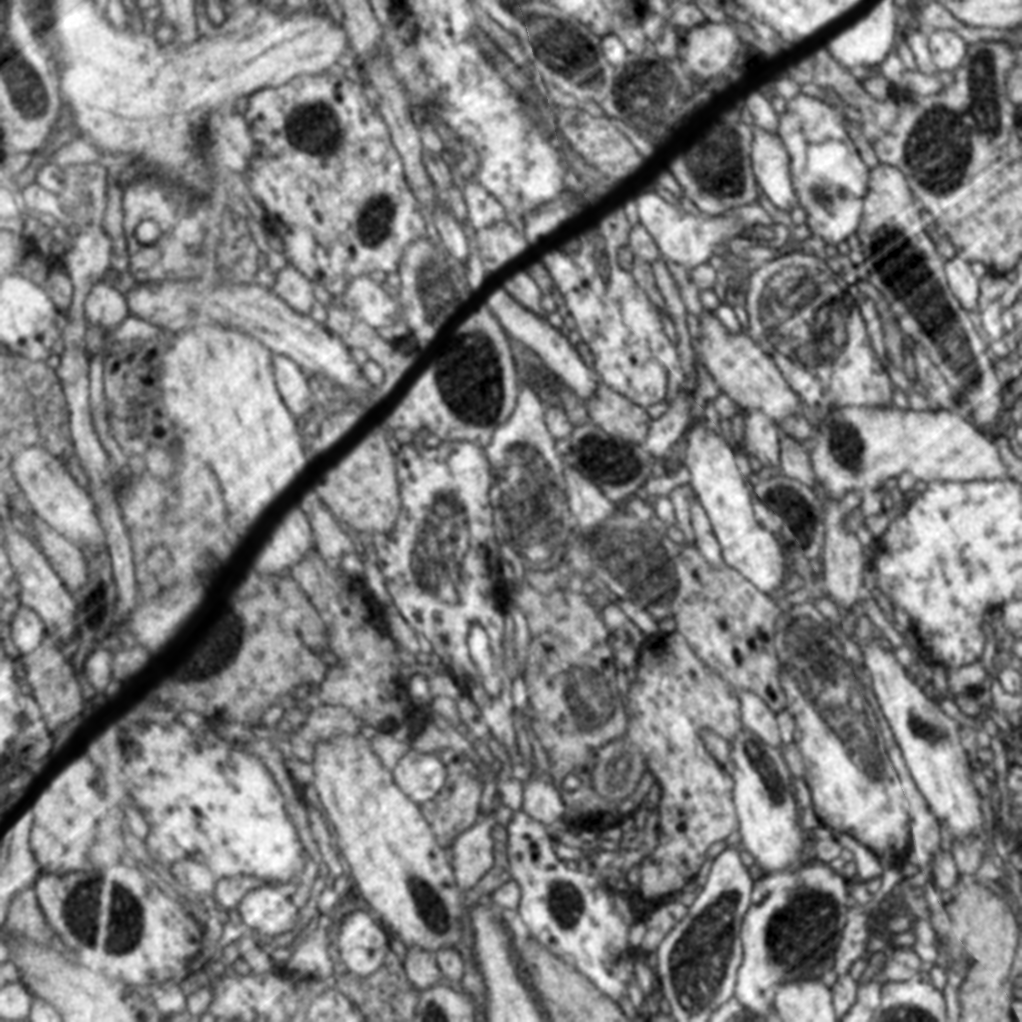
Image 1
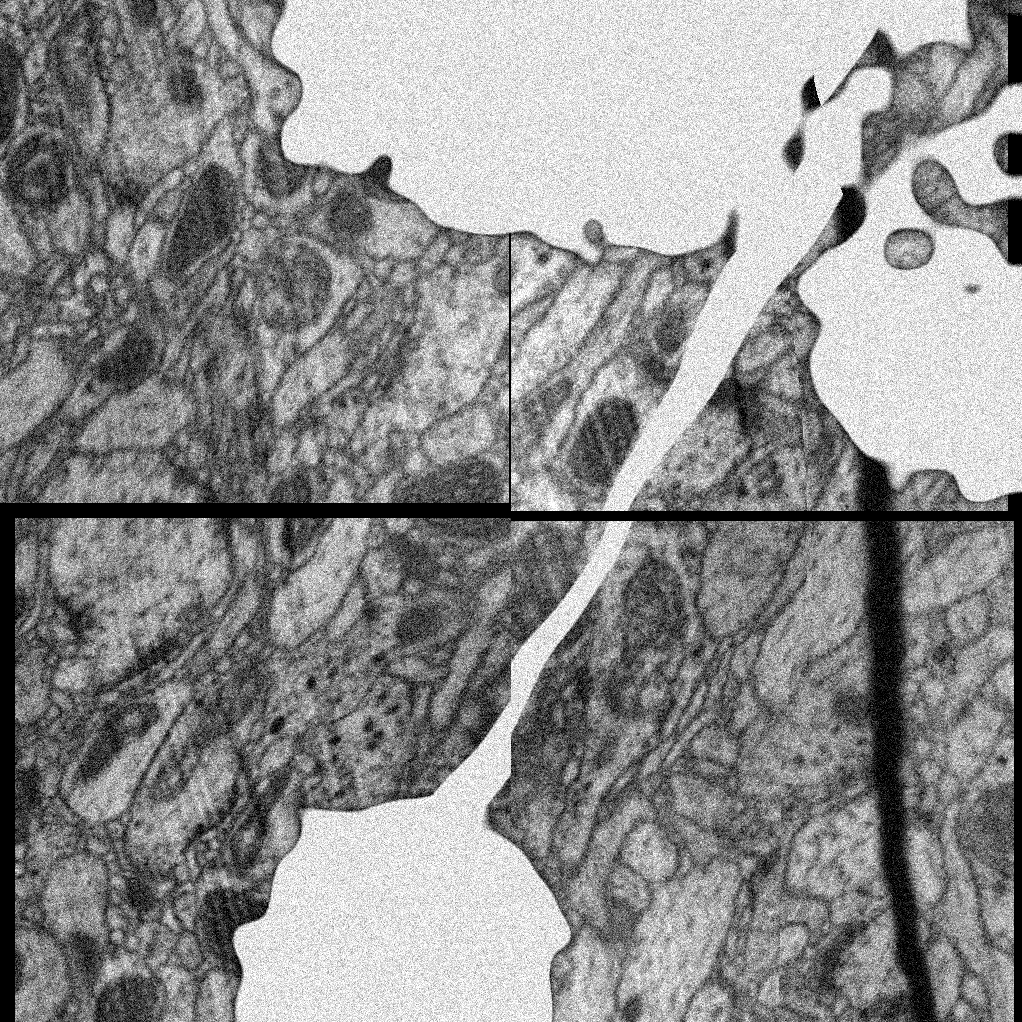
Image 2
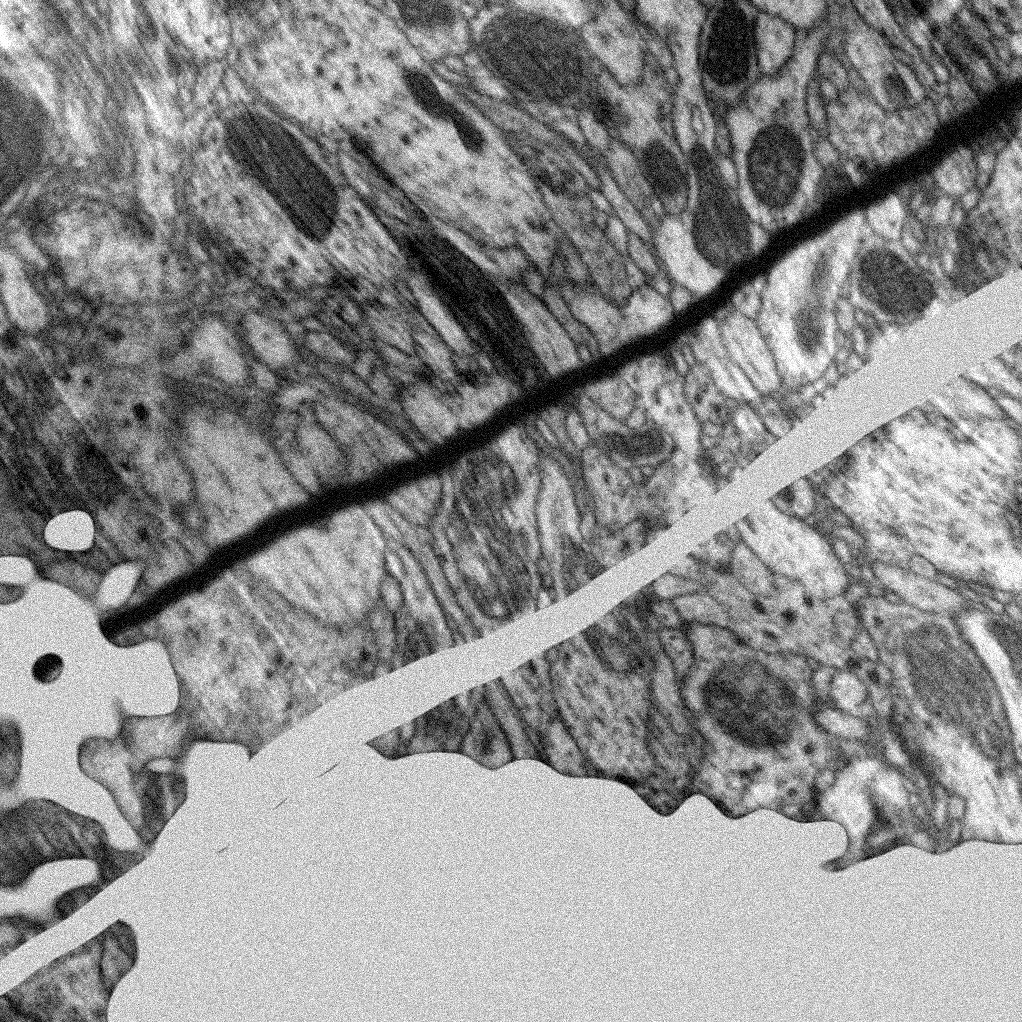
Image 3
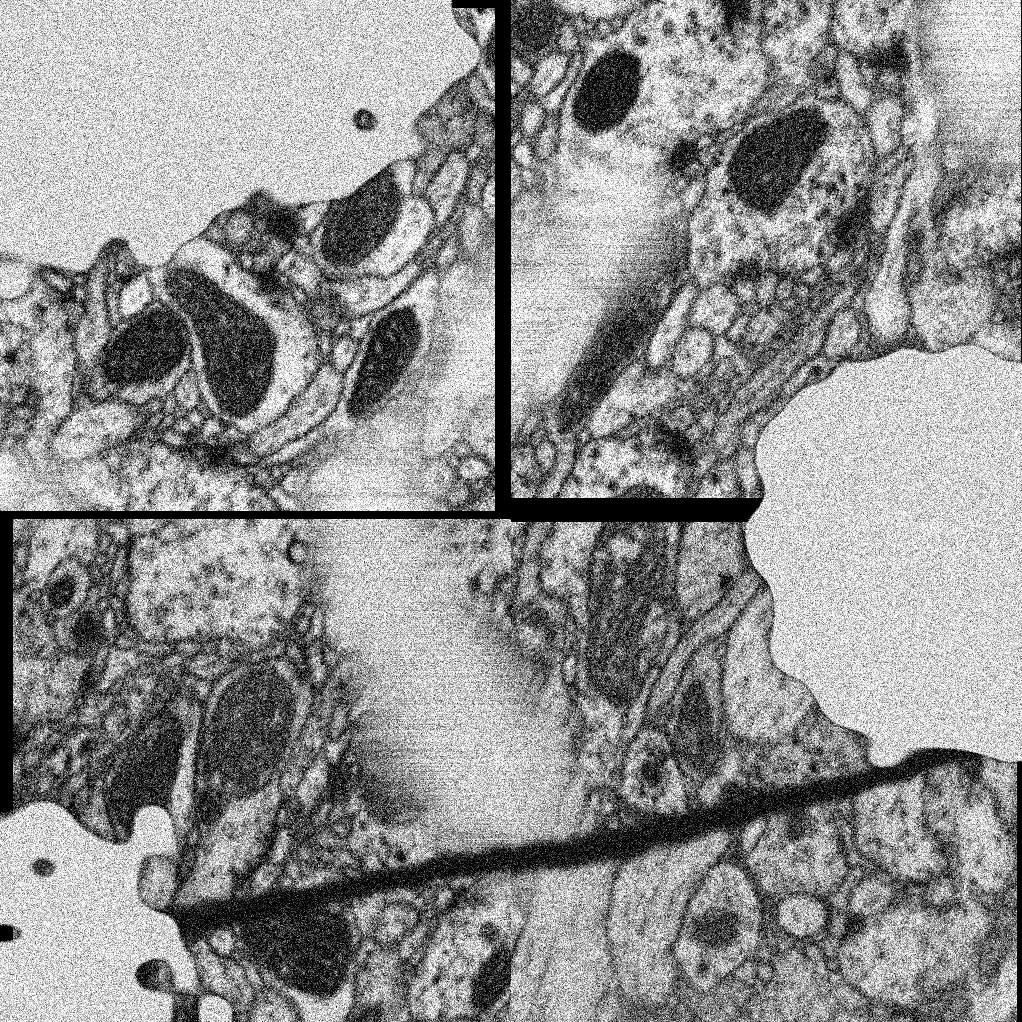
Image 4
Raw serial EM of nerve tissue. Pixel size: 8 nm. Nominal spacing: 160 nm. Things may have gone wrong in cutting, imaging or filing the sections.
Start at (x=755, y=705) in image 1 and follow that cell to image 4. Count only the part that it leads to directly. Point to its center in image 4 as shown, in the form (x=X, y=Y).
(x=319, y=777)

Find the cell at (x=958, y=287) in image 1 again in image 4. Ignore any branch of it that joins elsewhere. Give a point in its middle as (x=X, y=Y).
(x=137, y=296)

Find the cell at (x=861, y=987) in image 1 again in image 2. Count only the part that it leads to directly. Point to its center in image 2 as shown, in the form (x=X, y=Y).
(x=182, y=988)

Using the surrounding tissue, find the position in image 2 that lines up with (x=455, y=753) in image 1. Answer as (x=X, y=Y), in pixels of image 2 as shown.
(x=626, y=840)

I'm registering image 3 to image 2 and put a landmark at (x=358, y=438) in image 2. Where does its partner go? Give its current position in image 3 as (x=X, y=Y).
(x=702, y=411)

